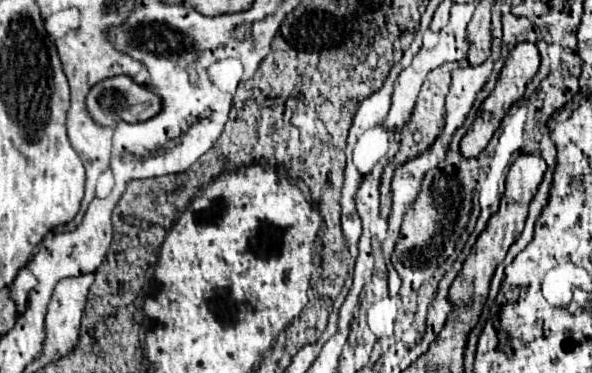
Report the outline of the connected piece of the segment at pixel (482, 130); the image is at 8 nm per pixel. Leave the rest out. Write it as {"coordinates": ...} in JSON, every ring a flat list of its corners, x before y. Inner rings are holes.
{"coordinates":[[518,43,510,51,510,55,508,55,508,59,506,59,506,63,504,63,504,67,502,67,502,71,498,75,494,91,490,93,490,97,484,99,484,103,480,105,480,109,478,109,478,113,474,117,474,123,470,125,470,129,466,131,466,135,460,141,460,155,462,157,476,157,476,155,480,155,484,151,486,143,490,141,490,137,498,129,498,125,504,119,504,115,510,111,512,103,516,103,524,95,526,83,536,75,538,67,540,67,540,53,538,53,536,45,532,45,532,43]]}

